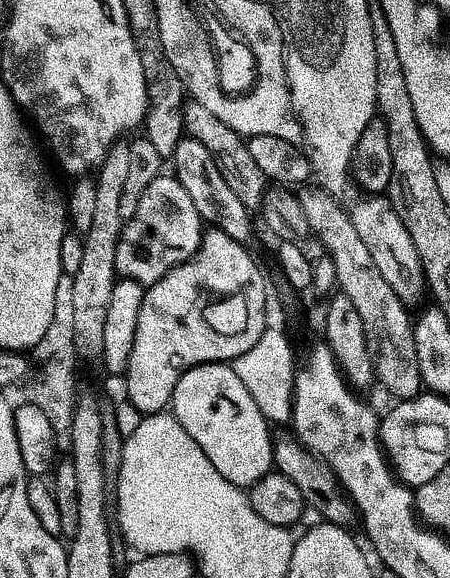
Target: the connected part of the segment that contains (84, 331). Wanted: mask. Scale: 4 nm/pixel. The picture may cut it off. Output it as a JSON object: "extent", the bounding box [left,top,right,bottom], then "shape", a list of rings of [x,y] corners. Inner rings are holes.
{"extent":[74,141,134,356],"shape":[[[126,141],[115,144],[110,156],[97,176],[98,198],[96,218],[92,231],[85,234],[86,248],[82,251],[82,264],[78,267],[78,276],[74,279],[75,345],[84,356],[101,352],[104,341],[104,325],[108,321],[108,309],[112,305],[112,293],[120,276],[117,269],[118,245],[122,241],[122,190],[130,183],[130,174],[134,171],[134,159],[130,156],[130,147]]]}

